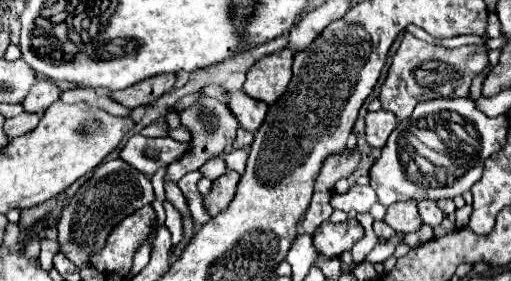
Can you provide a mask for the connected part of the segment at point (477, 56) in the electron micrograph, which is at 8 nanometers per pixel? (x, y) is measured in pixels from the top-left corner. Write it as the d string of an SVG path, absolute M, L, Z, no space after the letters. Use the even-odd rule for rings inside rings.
M404 33L398 51L392 57L386 81L380 87L382 109L392 111L398 121L410 119L414 107L428 99L456 99L470 93L472 79L490 67L488 49L484 45L464 45L458 49L446 49L440 45L416 39L412 33Z

